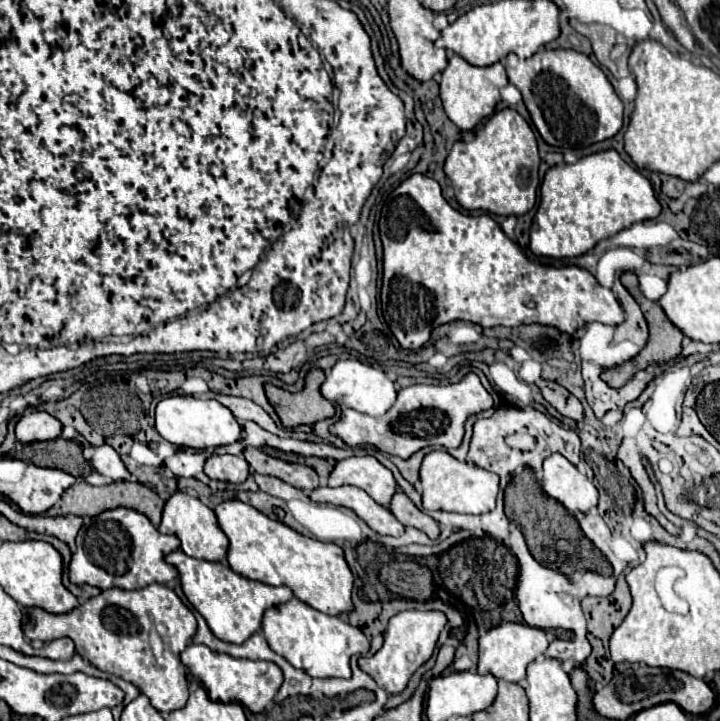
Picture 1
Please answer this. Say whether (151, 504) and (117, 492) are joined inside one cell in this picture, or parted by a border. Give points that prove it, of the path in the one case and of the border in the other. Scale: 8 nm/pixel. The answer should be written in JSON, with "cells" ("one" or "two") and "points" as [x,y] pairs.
{"cells":"one","points":[[121,500]]}

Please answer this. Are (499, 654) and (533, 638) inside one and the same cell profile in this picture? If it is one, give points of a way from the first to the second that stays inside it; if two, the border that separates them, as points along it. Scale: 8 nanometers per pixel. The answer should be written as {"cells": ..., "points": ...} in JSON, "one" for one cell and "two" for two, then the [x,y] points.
{"cells":"one","points":[[515,644]]}

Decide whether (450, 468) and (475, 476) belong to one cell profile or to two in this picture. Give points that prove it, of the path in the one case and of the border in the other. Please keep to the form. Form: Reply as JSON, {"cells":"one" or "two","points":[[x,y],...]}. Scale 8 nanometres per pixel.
{"cells":"one","points":[[463,471]]}

